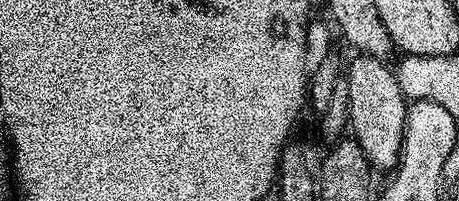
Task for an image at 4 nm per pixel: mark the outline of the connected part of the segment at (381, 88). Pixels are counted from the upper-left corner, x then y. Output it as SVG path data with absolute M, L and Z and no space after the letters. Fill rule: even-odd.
M358 54L351 60L350 66L344 70L344 88L348 92L350 101L350 116L348 130L355 142L360 144L366 159L370 161L371 167L387 172L393 171L398 165L401 156L402 137L405 135L406 111L408 99L402 93L398 83L398 75L393 69L386 67L387 63L380 58L374 58L371 54Z

